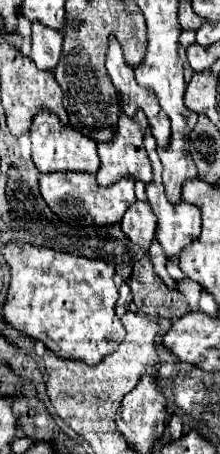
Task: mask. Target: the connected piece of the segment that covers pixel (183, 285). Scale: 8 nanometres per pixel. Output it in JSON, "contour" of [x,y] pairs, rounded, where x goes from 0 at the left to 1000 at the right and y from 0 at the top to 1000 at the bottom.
{"contour":[[[827,617],[809,621],[809,639],[855,656],[855,674],[864,683],[909,683],[900,678],[900,661],[909,661],[909,648],[918,648],[918,630],[900,621],[873,621],[873,617]]]}

